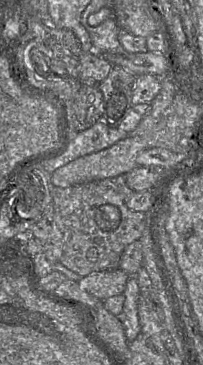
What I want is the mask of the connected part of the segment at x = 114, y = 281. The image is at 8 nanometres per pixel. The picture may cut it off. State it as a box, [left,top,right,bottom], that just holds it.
[79,268,129,301]

